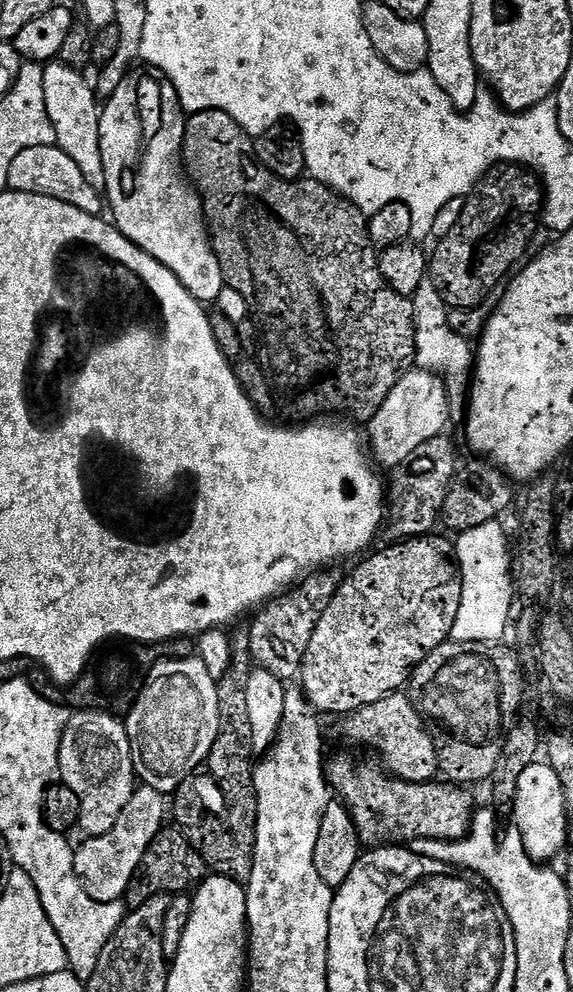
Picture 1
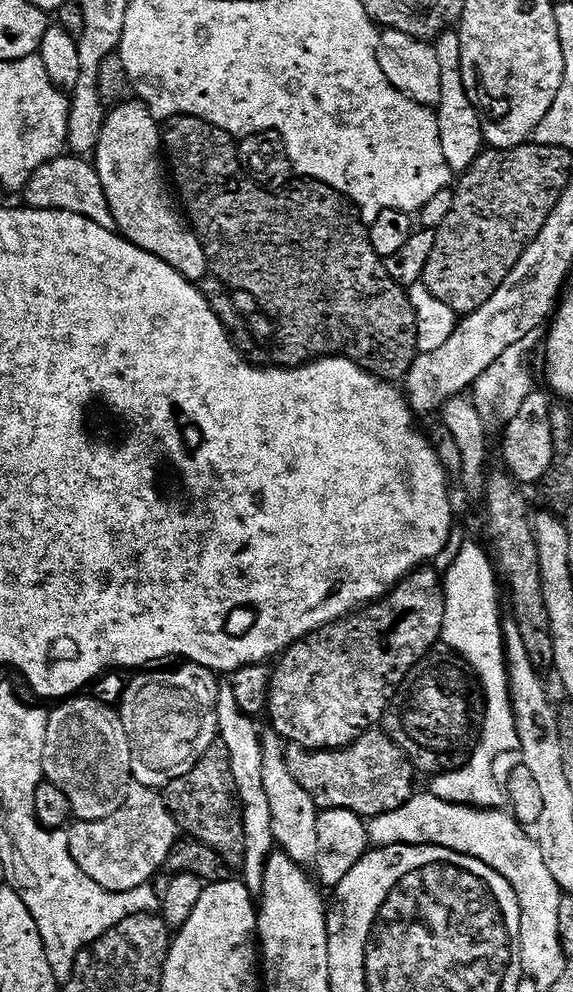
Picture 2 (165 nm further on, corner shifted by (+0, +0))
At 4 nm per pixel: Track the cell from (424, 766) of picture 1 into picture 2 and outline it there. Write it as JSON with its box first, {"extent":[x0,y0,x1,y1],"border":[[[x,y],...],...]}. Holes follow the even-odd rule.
{"extent":[284,730,414,818],"border":[[[369,730],[345,748],[309,750],[288,744],[284,750],[290,774],[314,798],[317,809],[341,808],[371,818],[398,810],[414,795],[414,769],[408,755],[383,730]]]}

